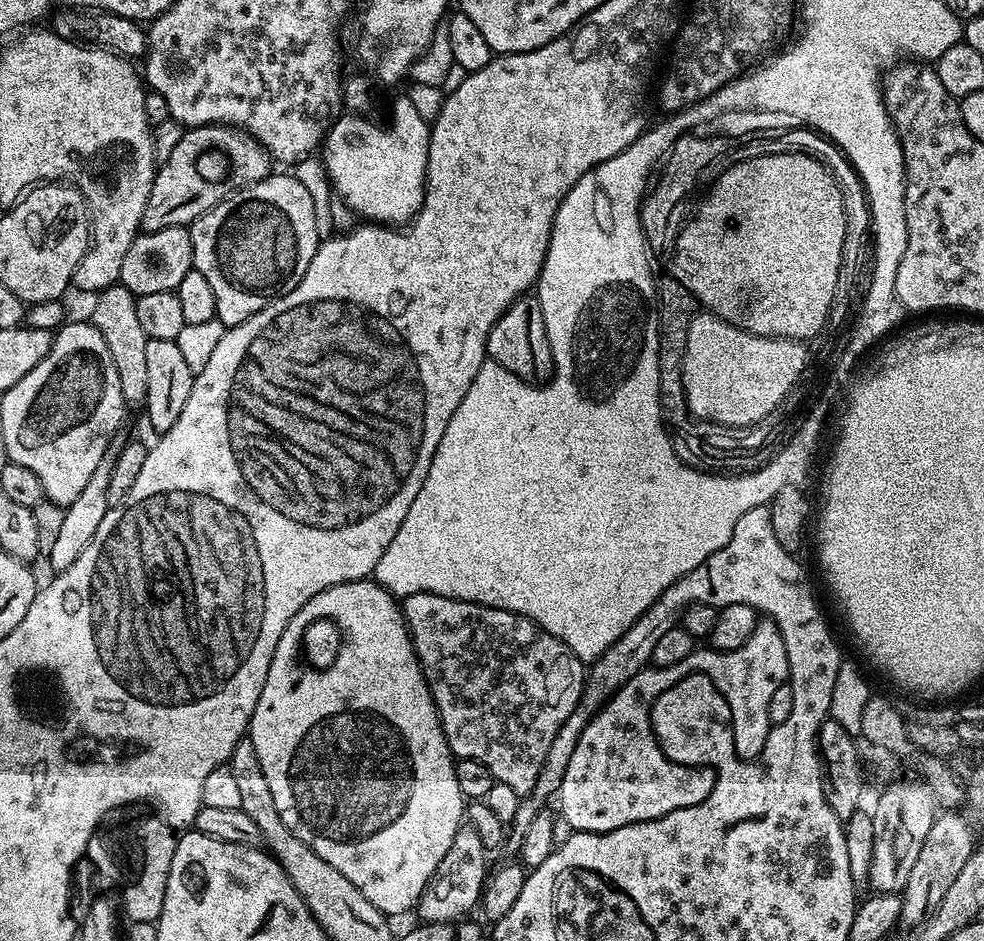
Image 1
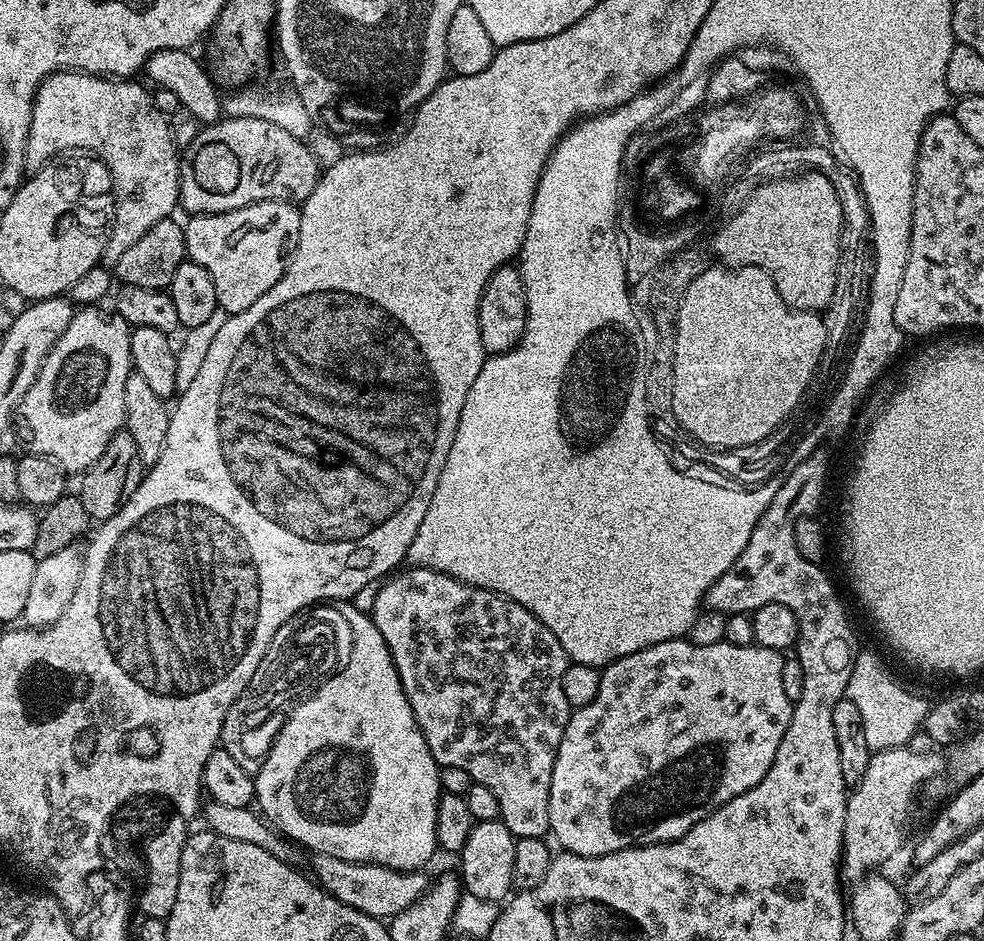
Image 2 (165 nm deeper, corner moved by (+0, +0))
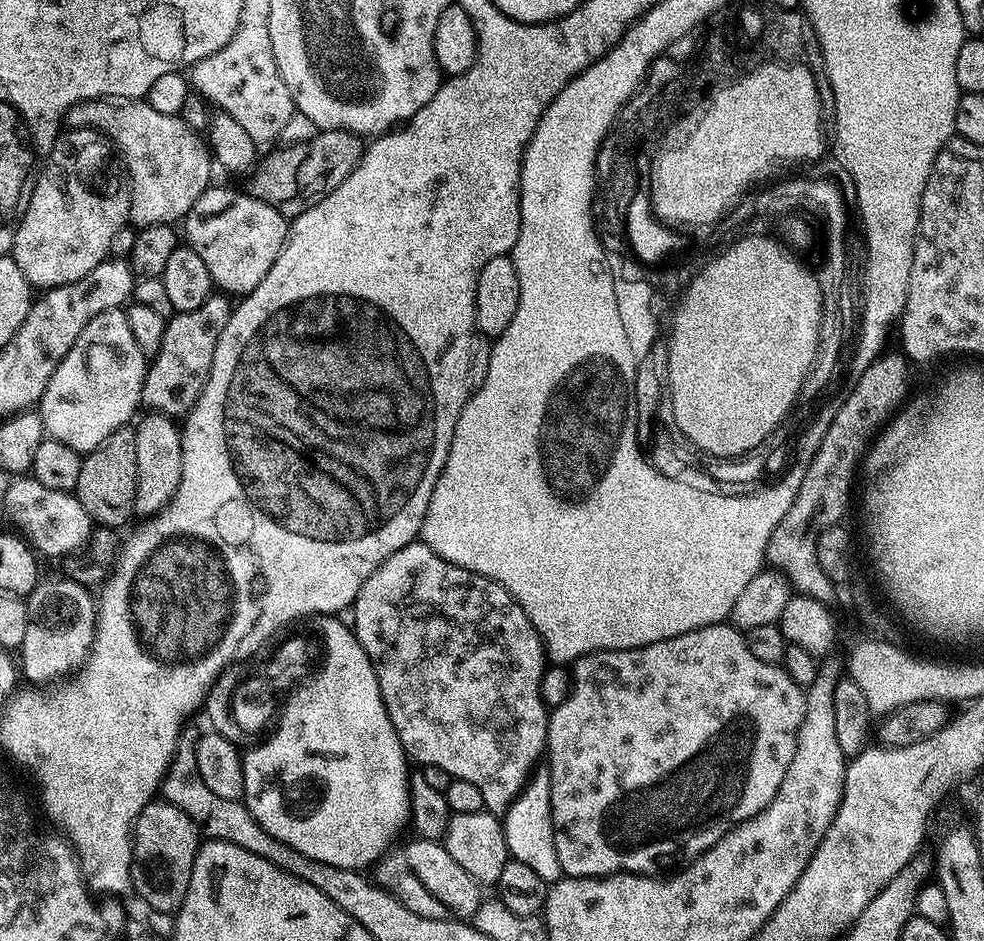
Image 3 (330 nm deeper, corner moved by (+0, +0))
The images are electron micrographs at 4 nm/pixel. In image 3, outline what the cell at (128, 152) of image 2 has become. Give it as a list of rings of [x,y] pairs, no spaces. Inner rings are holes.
[[[147,99],[82,100],[68,111],[66,124],[69,129],[94,128],[114,145],[130,181],[132,205],[128,219],[140,228],[183,221],[194,202],[213,183],[214,161],[205,137],[186,126],[181,116],[154,110]]]

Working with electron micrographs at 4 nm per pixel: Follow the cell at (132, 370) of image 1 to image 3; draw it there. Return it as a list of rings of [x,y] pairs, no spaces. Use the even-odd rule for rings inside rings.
[[[148,412],[142,416],[134,424],[134,458],[138,458],[138,486],[132,510],[137,517],[151,518],[171,502],[178,490],[178,482],[182,478],[181,429],[171,417],[162,416],[159,412]]]

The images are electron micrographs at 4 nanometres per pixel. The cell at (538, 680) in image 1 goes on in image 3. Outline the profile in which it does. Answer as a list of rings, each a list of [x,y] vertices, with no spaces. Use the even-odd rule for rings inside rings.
[[[413,542],[402,546],[402,550],[394,550],[366,582],[362,582],[362,590],[358,590],[356,602],[352,605],[354,622],[352,628],[356,633],[362,650],[370,658],[374,666],[374,674],[378,674],[378,686],[382,690],[382,702],[386,706],[386,714],[398,734],[404,747],[404,755],[409,761],[416,760],[420,766],[430,765],[441,767],[451,779],[465,780],[473,786],[478,786],[482,793],[482,802],[485,809],[493,814],[503,814],[508,808],[509,801],[524,789],[530,773],[533,771],[536,759],[543,757],[548,743],[548,717],[549,705],[544,705],[540,697],[540,687],[544,684],[544,664],[546,653],[544,642],[534,630],[530,618],[518,606],[518,602],[498,582],[486,578],[482,574],[474,574],[462,566],[454,566],[446,562],[430,546],[422,542]]]

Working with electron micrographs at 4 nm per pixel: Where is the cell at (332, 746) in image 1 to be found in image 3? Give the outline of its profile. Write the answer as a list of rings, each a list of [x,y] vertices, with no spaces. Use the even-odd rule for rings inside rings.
[[[335,615],[318,616],[318,626],[320,632],[324,632],[324,640],[328,640],[328,668],[324,668],[324,676],[320,676],[320,680],[316,680],[316,684],[312,684],[312,688],[304,688],[304,692],[300,692],[300,696],[296,696],[296,700],[292,700],[292,704],[282,704],[282,711],[271,729],[271,732],[273,731],[272,737],[269,740],[261,739],[259,743],[249,747],[243,753],[244,798],[242,803],[248,807],[250,814],[258,822],[258,826],[262,826],[262,830],[266,830],[266,834],[274,834],[274,838],[278,838],[278,842],[286,842],[286,846],[294,846],[294,850],[298,850],[298,854],[306,854],[306,858],[314,858],[318,862],[326,862],[330,866],[364,870],[367,869],[367,864],[368,867],[375,865],[376,861],[393,847],[394,841],[392,839],[399,834],[403,824],[405,827],[409,823],[408,782],[410,771],[408,772],[408,767],[410,767],[410,761],[404,755],[402,742],[386,714],[386,706],[382,702],[382,690],[378,686],[378,674],[374,674],[374,666],[370,662],[366,650],[362,650],[355,631],[342,626],[342,622]]]

